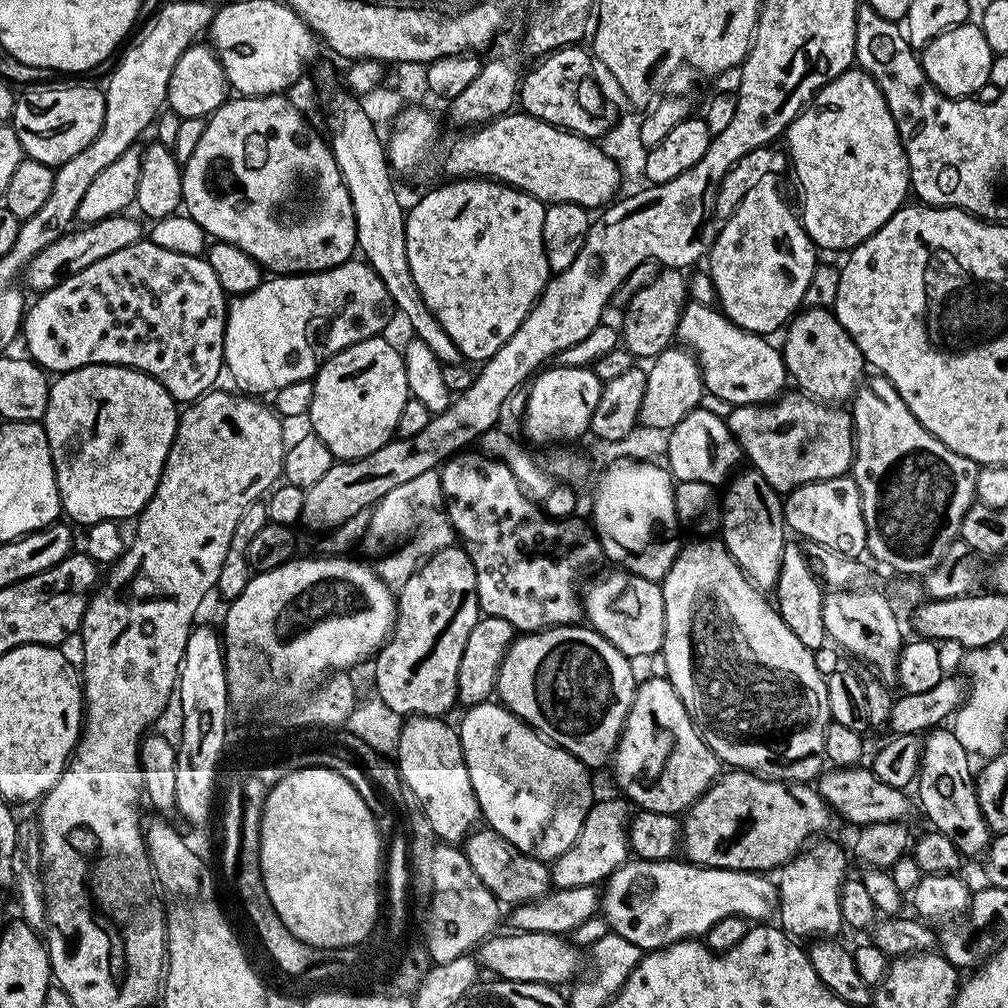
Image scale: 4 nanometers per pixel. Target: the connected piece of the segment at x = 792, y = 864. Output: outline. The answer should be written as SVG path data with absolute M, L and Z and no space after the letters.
M828 838L809 843L778 869L778 924L793 938L836 938L844 928L840 891L849 875L850 856L845 845L843 848L832 840L824 839Z

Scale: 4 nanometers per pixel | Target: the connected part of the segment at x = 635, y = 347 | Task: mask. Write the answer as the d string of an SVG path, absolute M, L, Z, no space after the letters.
M661 267L659 271L660 273L649 284L642 285L636 293L633 291L629 295L628 304L622 309L624 315L622 344L636 358L640 356L655 358L661 352L673 347L680 315L690 299L689 277L681 269Z

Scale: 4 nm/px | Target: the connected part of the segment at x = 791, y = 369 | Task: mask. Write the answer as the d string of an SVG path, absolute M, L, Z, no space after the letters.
M807 308L797 312L782 332L782 353L787 375L799 391L805 396L811 396L813 400L847 401L855 393L865 375L864 355L858 350L847 330L838 322L835 311Z

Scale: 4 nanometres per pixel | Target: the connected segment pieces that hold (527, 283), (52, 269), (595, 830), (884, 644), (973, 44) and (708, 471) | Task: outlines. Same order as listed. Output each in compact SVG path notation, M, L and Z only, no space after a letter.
M452 178L441 188L428 192L413 208L407 209L404 217L404 229L406 230L406 258L410 262L410 274L430 310L442 322L446 334L450 334L452 341L462 350L465 361L477 360L483 362L489 360L501 346L508 343L508 339L522 326L533 304L540 299L540 293L544 285L550 279L550 269L544 239L542 238L542 226L544 225L545 201L534 198L529 192L522 192L518 188L511 188L508 184L501 184L491 178Z
M132 214L111 216L105 220L99 220L97 224L87 225L80 230L84 232L76 232L77 230L65 232L62 238L58 238L50 246L46 246L46 250L42 250L38 254L34 254L34 258L30 258L30 262L24 267L22 273L23 283L28 283L33 288L33 293L48 292L66 278L86 270L86 266L94 266L94 262L98 262L118 250L126 250L126 246L134 246L142 239L142 232L140 232L139 224L141 221L135 215L133 216Z
M597 799L588 809L582 822L582 830L575 844L570 846L557 860L551 861L551 887L573 888L574 886L596 886L607 881L630 859L630 804L627 799L600 800Z
M853 586L844 591L829 591L824 596L822 622L825 623L827 639L845 648L856 660L869 664L875 675L885 682L896 680L896 667L900 649L906 643L906 636L900 633L900 620L892 604L880 592L869 586Z
M969 22L938 34L919 53L920 65L930 78L930 82L943 96L957 98L975 97L982 86L988 84L990 66L994 53L990 50L990 42L986 42L986 34L982 34L979 23Z
M702 406L686 414L686 418L682 418L682 422L675 424L669 431L666 467L677 481L723 485L737 471L736 463L739 460L742 460L740 443L732 437L725 417L716 416Z

